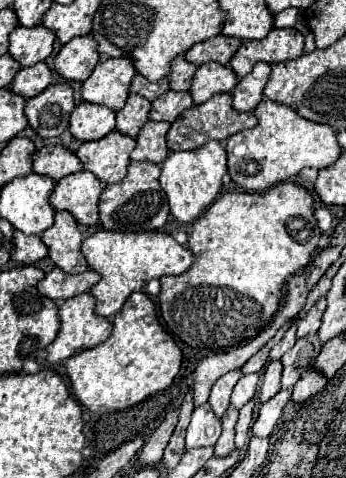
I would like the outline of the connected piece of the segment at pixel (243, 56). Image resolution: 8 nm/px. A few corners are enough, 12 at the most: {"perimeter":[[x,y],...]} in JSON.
{"perimeter":[[273,28],[247,40],[231,58],[243,78],[257,62],[299,58],[305,38],[297,28]]}

